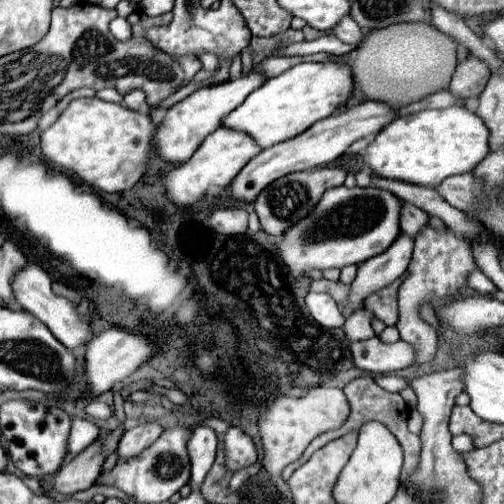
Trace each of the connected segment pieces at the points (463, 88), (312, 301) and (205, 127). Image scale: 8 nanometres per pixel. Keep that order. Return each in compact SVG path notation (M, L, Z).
M469 56L457 66L449 90L459 98L475 98L483 92L489 76L487 64L475 56Z
M309 292L307 294L307 308L311 312L311 316L323 326L323 328L337 328L343 326L345 318L339 312L335 300L329 294L317 294L317 292Z
M253 70L247 76L239 76L237 80L227 80L227 82L215 84L215 86L199 88L185 100L171 106L155 136L157 144L159 144L159 156L163 156L167 162L187 162L191 158L191 154L195 154L195 148L199 148L199 144L221 126L219 120L223 120L223 116L227 116L227 112L231 112L235 106L239 106L251 94L251 90L259 88L259 84L263 84L263 82L265 82L265 76L261 72Z

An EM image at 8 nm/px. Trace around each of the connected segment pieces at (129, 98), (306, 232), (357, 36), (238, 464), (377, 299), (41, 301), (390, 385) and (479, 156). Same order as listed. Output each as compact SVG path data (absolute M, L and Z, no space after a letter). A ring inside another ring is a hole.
M139 90L129 92L129 94L125 94L125 98L123 98L121 104L127 106L127 108L131 108L131 110L139 110L145 104L145 94L139 92Z
M337 186L329 188L319 206L311 216L291 226L281 238L277 252L289 272L299 278L307 274L311 268L327 270L327 268L343 268L347 264L361 264L381 252L385 252L399 236L399 208L401 200L383 190L383 188L347 188ZM343 220L351 220L351 224L343 224Z
M345 16L333 30L331 30L339 40L347 42L347 44L359 44L361 42L361 28L357 26L357 22L351 16Z
M237 426L227 428L223 448L225 448L225 466L229 472L237 472L241 468L257 464L257 450L251 436L247 436Z
M405 276L397 278L395 284L389 284L387 288L379 290L377 294L369 296L367 298L367 308L371 308L371 312L381 320L385 322L385 326L395 326L397 320L399 320L399 310L397 310L397 290L399 290L399 284L403 282Z
M29 264L27 268L23 268L23 270L15 276L15 280L13 280L13 292L15 292L17 304L19 304L23 310L35 314L35 316L51 330L51 334L53 334L63 346L67 346L69 350L75 350L75 348L79 348L79 346L85 346L85 344L93 338L93 326L91 326L91 322L85 320L85 318L77 312L77 304L75 304L75 302L71 302L71 300L67 300L67 298L63 298L63 296L53 294L53 290L51 290L51 278L49 278L49 274L47 274L41 266Z
M395 374L379 376L379 378L375 378L375 382L377 382L381 388L389 390L389 392L401 392L401 390L405 390L405 388L409 386L405 378L399 378L399 376L395 376Z
M451 106L445 110L421 110L387 124L367 146L363 164L373 176L435 188L447 176L471 172L483 160L483 156L487 156L487 142L487 126L475 112L463 106Z

